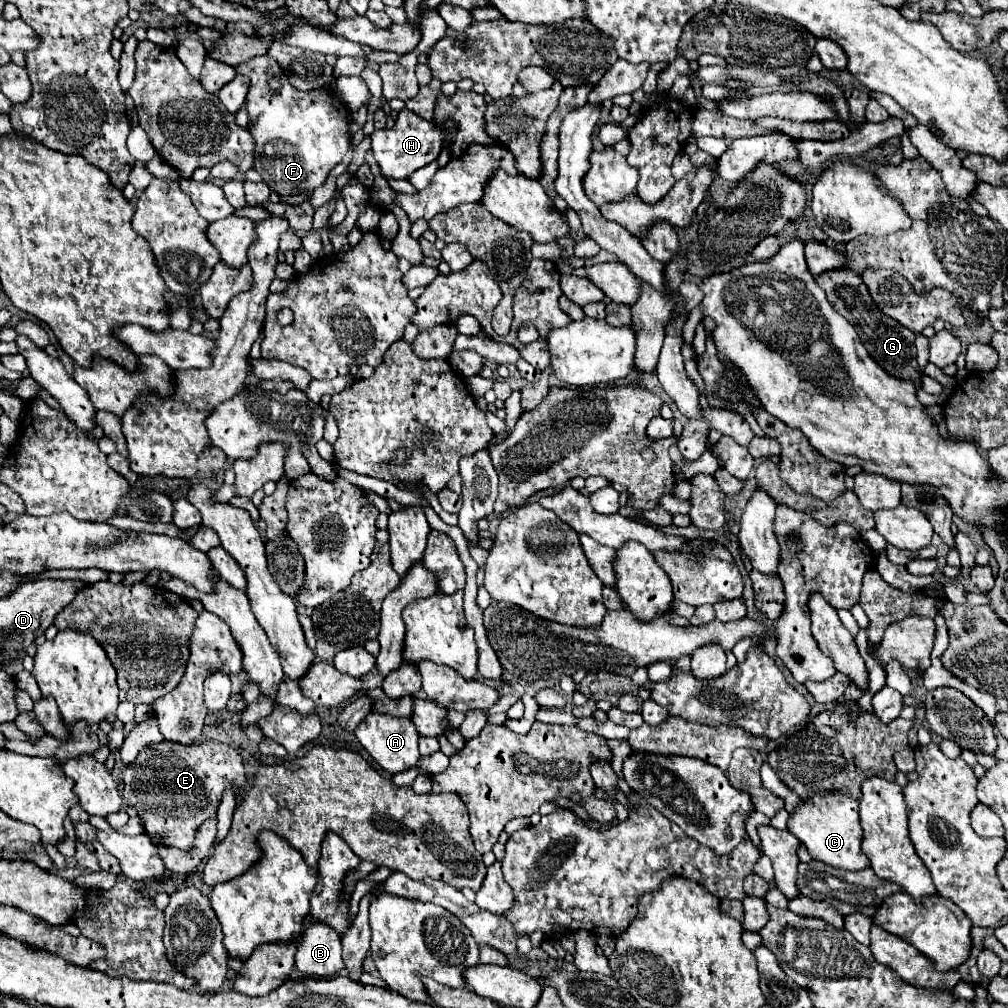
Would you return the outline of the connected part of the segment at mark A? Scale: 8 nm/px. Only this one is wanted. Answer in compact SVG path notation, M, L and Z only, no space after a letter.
M369 713L359 723L359 727L355 729L355 737L367 749L367 753L375 759L375 763L383 771L387 771L391 775L415 767L417 761L419 761L419 757L421 757L421 753L417 749L419 733L417 733L417 729L415 729L415 725L413 725L411 719L393 717L393 715L381 715L381 713Z

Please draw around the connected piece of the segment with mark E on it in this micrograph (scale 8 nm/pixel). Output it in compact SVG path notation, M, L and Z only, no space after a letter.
M159 741L137 755L125 769L123 783L123 799L139 811L151 841L179 849L191 849L199 825L217 817L217 805L227 789L243 791L247 787L239 753L219 741L201 741L189 747Z

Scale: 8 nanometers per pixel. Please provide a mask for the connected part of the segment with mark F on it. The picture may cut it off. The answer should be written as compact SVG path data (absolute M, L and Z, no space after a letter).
M267 55L255 57L235 69L251 79L245 107L251 119L247 129L257 145L255 171L279 195L313 195L351 149L349 109L339 97L321 89L309 93L297 91L281 71L273 71L281 67Z

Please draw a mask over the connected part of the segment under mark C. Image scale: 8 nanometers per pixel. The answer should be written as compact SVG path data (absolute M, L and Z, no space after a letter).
M839 793L809 797L795 809L787 823L787 829L807 847L813 859L823 861L825 865L847 871L859 871L869 867L869 861L861 851L863 829L859 823L859 801L851 797Z

